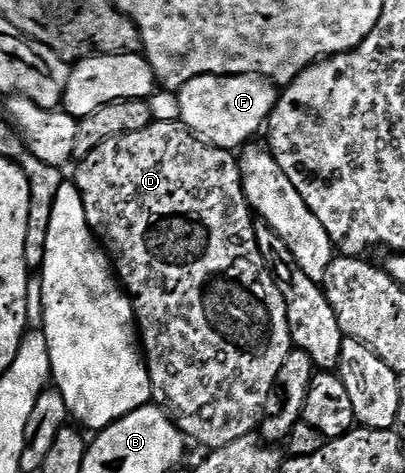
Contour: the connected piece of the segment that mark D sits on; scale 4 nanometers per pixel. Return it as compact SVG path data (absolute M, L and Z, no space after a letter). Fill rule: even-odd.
M153 120L148 127L144 127L144 131L132 131L132 135L116 135L100 143L96 151L81 158L77 165L78 170L72 174L72 180L80 191L80 199L84 199L84 215L88 219L88 227L106 250L122 288L126 290L126 296L134 305L134 319L138 327L140 348L146 359L146 370L155 394L159 398L162 396L161 404L173 414L174 426L181 431L187 442L194 444L195 441L196 444L203 445L203 450L206 451L228 447L228 443L236 443L236 439L251 436L263 420L262 412L265 411L270 396L275 396L277 375L292 346L284 295L280 295L270 268L264 263L256 243L256 217L244 195L238 157L231 150L201 141L181 120Z

